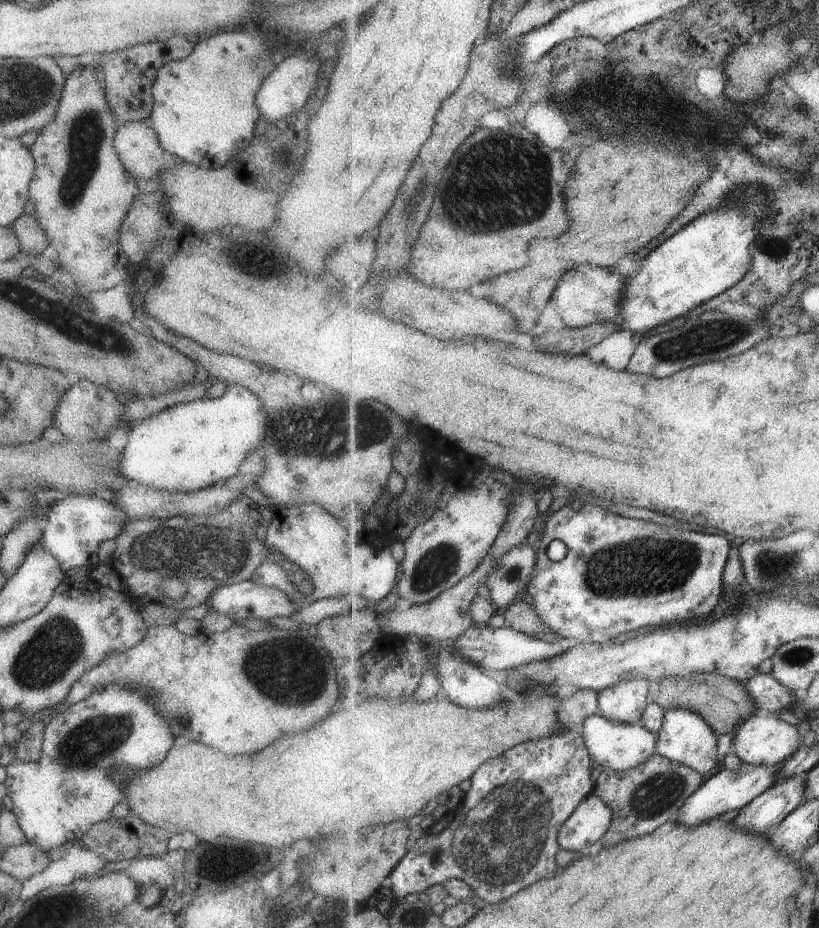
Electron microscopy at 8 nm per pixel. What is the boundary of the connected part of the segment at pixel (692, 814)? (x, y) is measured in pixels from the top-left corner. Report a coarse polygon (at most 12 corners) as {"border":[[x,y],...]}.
{"border":[[744,763],[708,779],[675,822],[699,827],[742,810],[783,764]]}

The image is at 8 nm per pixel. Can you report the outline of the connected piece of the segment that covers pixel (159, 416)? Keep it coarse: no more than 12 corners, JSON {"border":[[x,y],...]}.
{"border":[[247,388],[128,430],[125,482],[190,492],[238,474],[268,434]]}

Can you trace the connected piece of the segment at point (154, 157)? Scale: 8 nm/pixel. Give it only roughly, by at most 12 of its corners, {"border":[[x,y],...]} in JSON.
{"border":[[146,121],[116,124],[114,148],[137,180],[156,179],[165,148]]}

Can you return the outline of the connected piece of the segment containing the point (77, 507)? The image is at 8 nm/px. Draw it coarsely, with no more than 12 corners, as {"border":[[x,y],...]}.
{"border":[[58,495],[40,544],[95,569],[129,521],[97,496]]}

